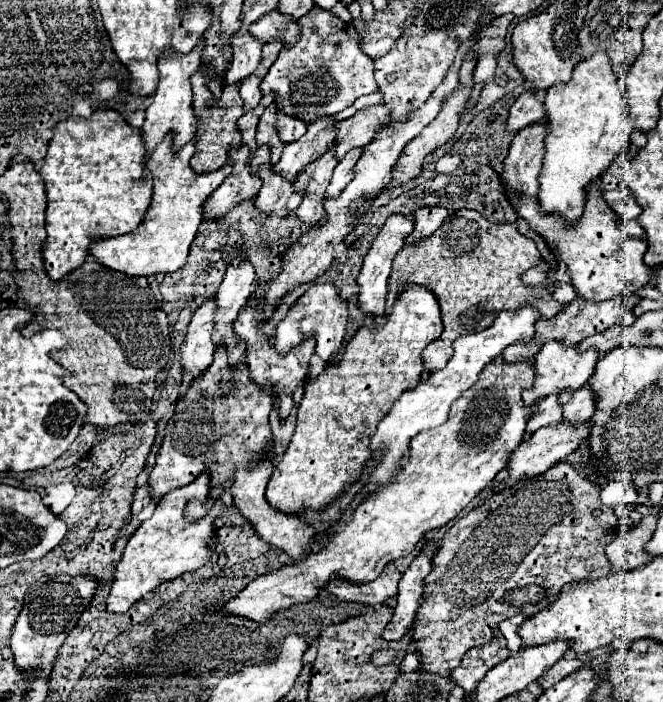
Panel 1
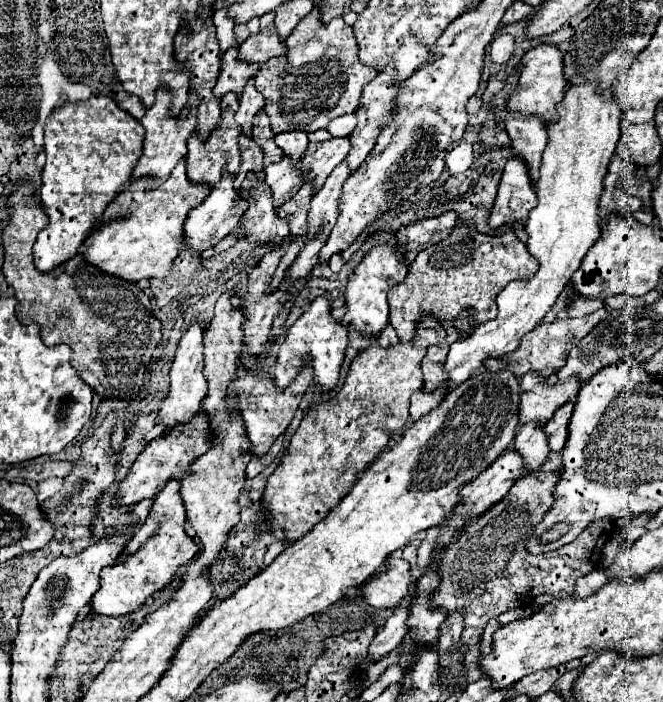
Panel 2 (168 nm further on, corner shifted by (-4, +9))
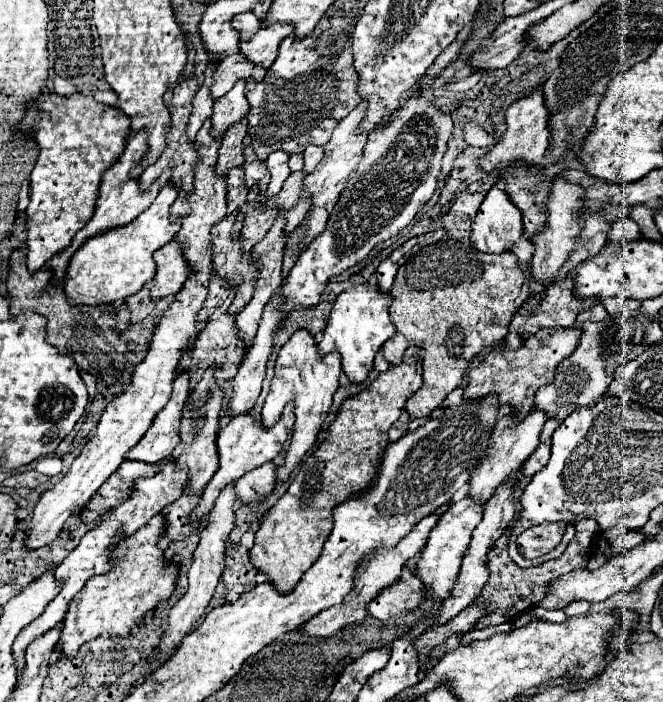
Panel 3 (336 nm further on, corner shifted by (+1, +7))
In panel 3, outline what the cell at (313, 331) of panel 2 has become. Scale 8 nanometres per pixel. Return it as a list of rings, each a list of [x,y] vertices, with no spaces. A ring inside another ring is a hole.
[[[300,329],[280,349],[274,369],[276,369],[276,373],[272,379],[272,387],[270,387],[270,393],[262,407],[262,423],[264,423],[264,427],[274,427],[276,421],[280,419],[286,403],[294,403],[294,415],[296,415],[290,443],[286,447],[282,463],[276,469],[276,483],[282,483],[290,477],[292,469],[302,461],[306,451],[316,443],[316,437],[326,421],[328,411],[330,411],[332,397],[338,389],[338,379],[340,379],[342,367],[340,367],[340,355],[330,353],[322,359],[318,355],[314,337],[306,329]]]

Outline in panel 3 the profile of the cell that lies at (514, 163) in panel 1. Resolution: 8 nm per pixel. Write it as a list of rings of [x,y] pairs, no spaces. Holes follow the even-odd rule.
[[[494,185],[482,201],[472,225],[470,243],[484,253],[510,251],[522,237],[522,213],[510,197]]]

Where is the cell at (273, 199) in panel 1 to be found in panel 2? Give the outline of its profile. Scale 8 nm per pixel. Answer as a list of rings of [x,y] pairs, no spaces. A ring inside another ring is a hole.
[[[264,181],[256,182],[251,190],[249,209],[243,215],[241,227],[253,243],[271,241],[279,245],[289,235],[289,221],[285,221],[285,217],[279,217],[273,205],[273,193]]]

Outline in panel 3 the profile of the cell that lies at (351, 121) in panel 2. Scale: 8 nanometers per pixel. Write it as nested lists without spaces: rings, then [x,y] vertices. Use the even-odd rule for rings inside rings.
[[[308,147],[306,151],[304,151],[304,167],[302,167],[302,171],[304,173],[310,173],[318,163],[320,163],[320,159],[322,159],[322,155],[324,155],[324,149],[322,147]]]

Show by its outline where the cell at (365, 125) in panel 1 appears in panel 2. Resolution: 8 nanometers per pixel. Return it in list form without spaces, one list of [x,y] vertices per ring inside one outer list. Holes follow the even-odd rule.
[[[349,135],[347,137],[331,137],[329,141],[309,143],[301,169],[309,169],[305,181],[313,181],[315,191],[321,189],[329,173],[349,155]]]

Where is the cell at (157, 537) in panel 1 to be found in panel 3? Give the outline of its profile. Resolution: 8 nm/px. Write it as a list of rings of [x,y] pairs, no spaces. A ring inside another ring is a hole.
[[[152,517],[136,535],[122,539],[116,547],[116,567],[96,579],[88,581],[88,587],[72,599],[72,607],[64,619],[64,629],[60,635],[60,657],[76,657],[82,643],[88,643],[96,637],[128,637],[134,627],[138,627],[144,617],[158,607],[160,601],[166,601],[178,577],[178,565],[164,561],[164,551],[158,547],[158,539],[164,535],[164,517]]]

